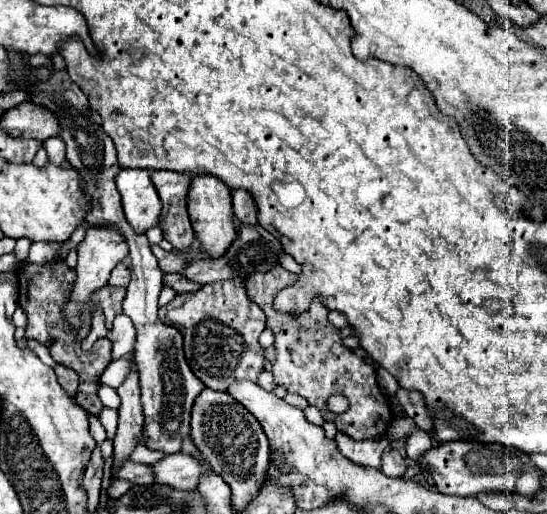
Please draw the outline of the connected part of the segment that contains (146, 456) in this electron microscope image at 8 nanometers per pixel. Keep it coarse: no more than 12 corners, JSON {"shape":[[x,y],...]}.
{"shape":[[137,445],[129,455],[135,463],[151,465],[159,457],[159,451],[151,451],[145,445]]}

